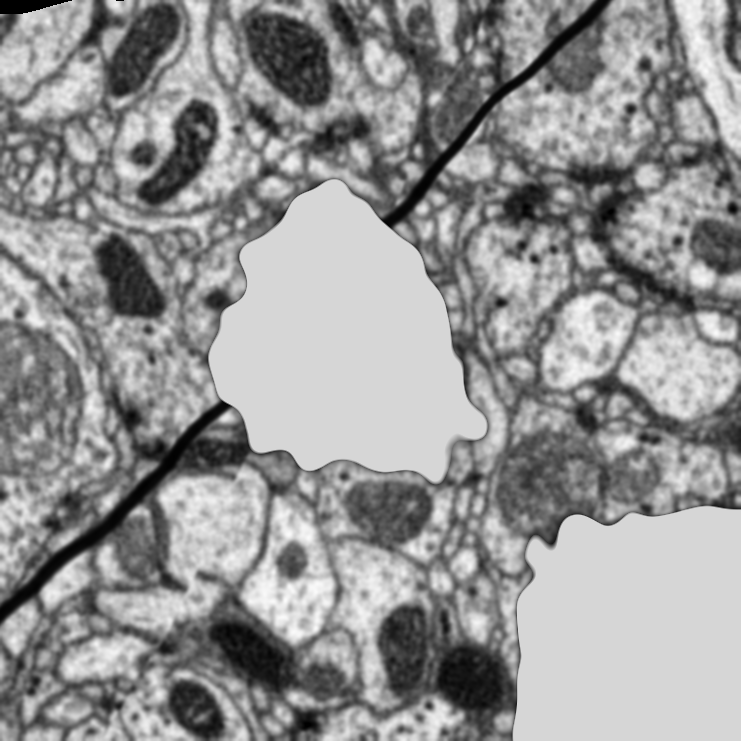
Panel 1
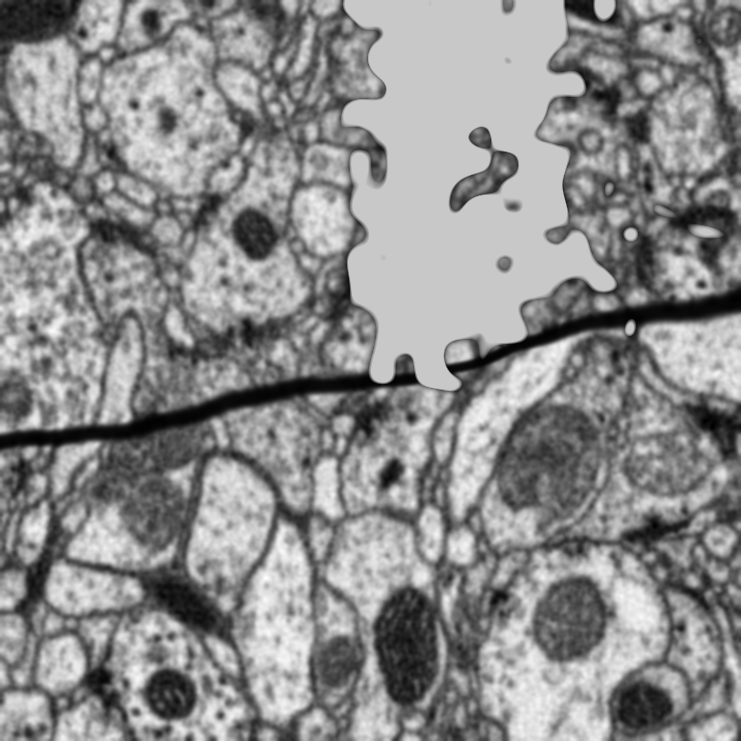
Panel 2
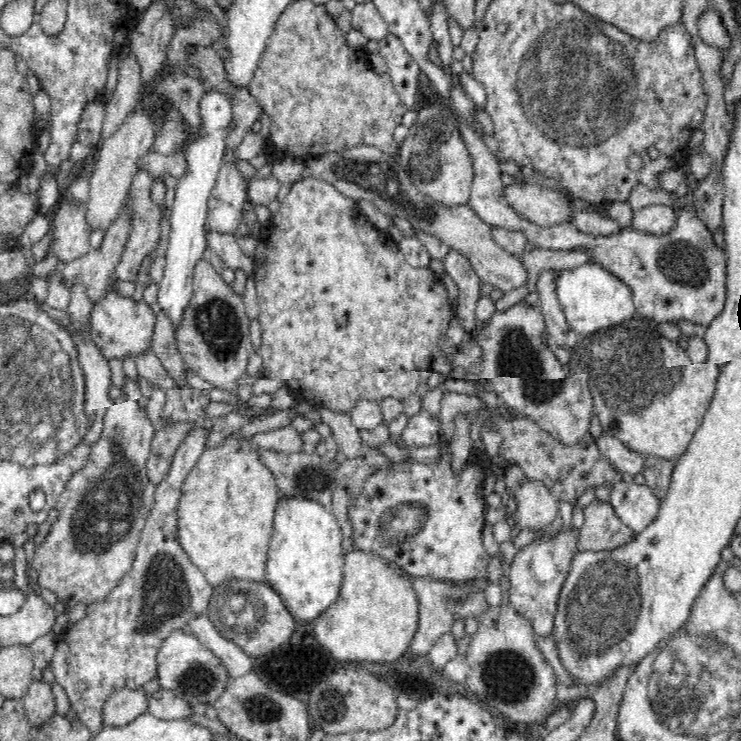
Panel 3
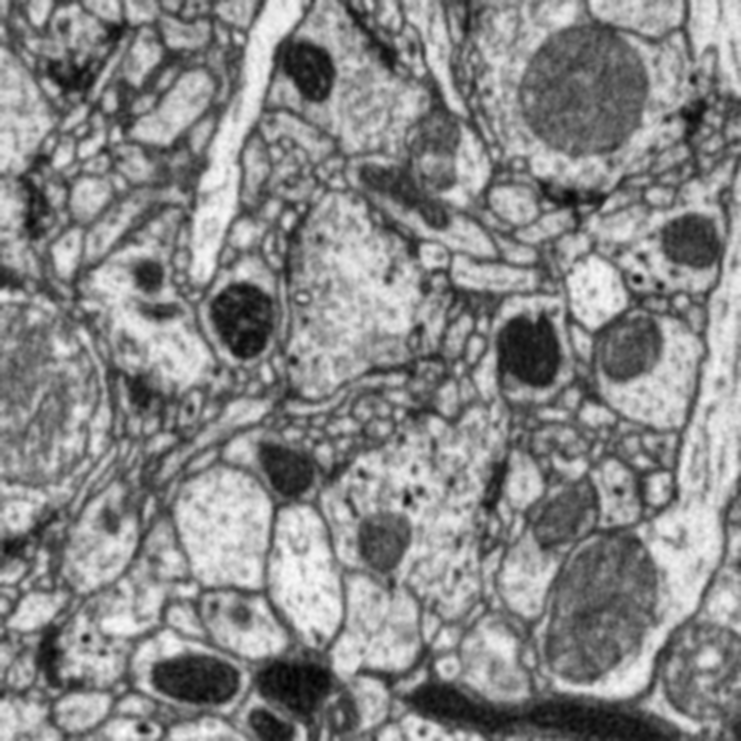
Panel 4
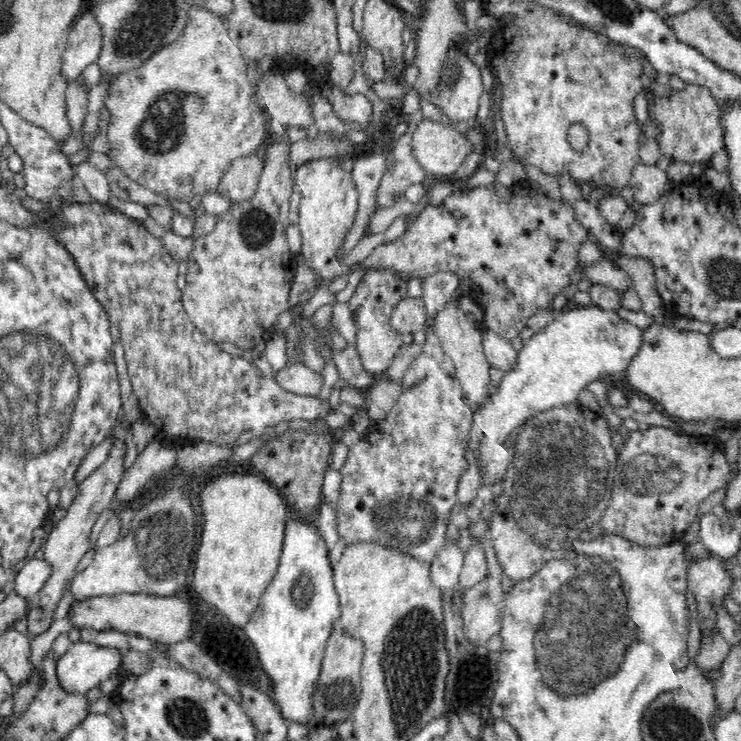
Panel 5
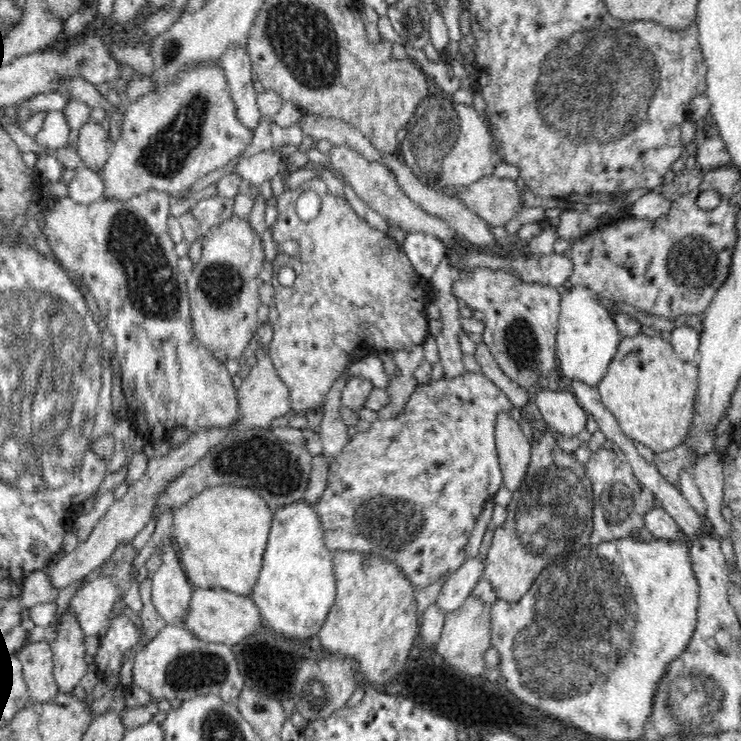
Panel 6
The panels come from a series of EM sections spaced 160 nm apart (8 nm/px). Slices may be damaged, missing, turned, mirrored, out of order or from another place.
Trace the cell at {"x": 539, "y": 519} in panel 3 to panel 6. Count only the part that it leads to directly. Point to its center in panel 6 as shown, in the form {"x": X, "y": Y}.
{"x": 514, "y": 451}

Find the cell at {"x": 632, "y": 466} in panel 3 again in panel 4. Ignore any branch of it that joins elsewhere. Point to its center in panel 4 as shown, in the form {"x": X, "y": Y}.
{"x": 594, "y": 414}

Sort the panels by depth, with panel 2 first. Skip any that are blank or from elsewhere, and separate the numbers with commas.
2, 5, 1, 6, 4, 3

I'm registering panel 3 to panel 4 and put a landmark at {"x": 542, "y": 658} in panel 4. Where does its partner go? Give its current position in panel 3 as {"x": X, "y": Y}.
{"x": 546, "y": 652}

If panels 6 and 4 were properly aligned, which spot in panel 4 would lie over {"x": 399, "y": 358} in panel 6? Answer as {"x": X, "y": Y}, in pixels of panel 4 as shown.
{"x": 402, "y": 366}

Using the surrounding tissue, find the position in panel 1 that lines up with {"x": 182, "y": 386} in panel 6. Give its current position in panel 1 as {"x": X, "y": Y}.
{"x": 187, "y": 400}

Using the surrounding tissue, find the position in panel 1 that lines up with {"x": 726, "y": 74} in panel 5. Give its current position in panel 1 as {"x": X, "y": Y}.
{"x": 722, "y": 63}

